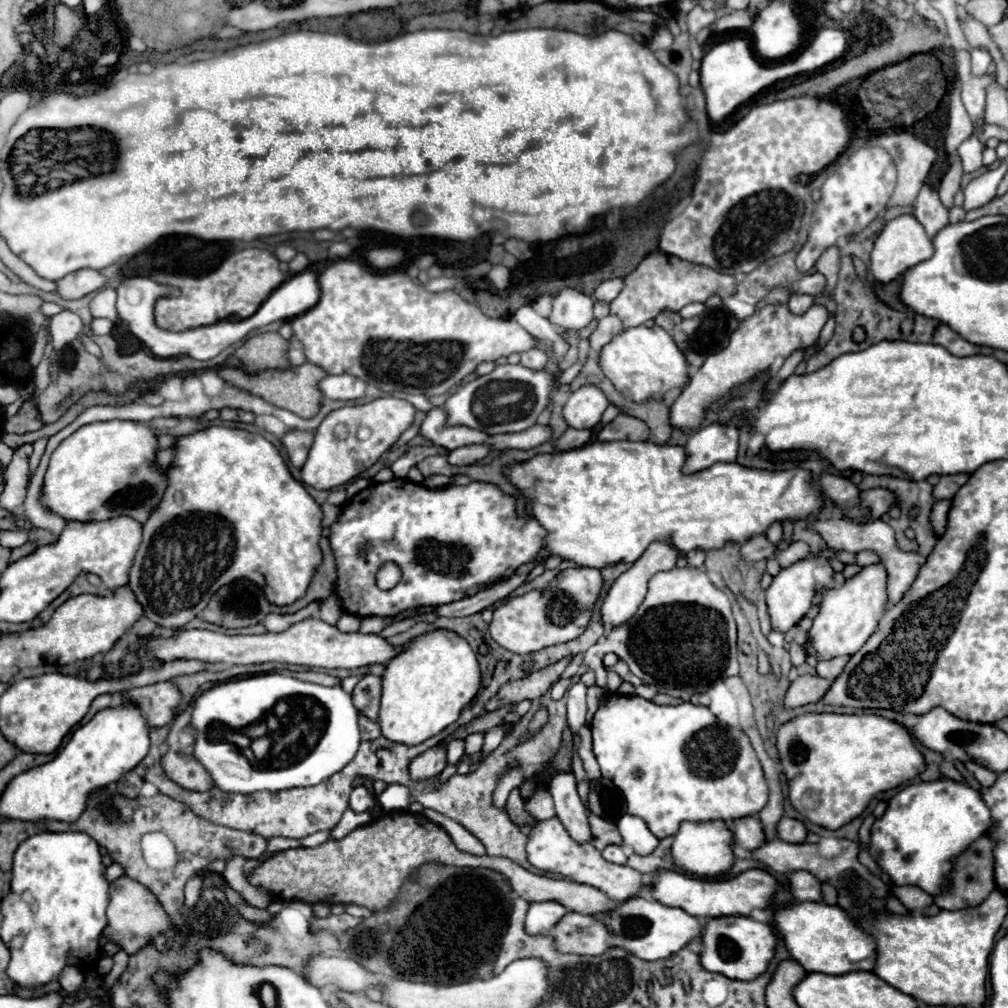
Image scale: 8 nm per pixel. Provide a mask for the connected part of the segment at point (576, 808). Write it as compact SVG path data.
M572 772L568 774L556 774L550 780L550 794L556 804L556 814L568 834L578 842L586 844L592 842L592 832L588 824L588 814L582 806L582 800L576 792L576 782Z

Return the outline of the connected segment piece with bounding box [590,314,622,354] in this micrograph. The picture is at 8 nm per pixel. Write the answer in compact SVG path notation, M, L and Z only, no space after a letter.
M608 314L604 320L598 322L596 332L590 336L590 348L592 348L592 352L600 354L600 350L602 350L616 334L620 334L620 332L622 332L620 320L616 320L616 316Z

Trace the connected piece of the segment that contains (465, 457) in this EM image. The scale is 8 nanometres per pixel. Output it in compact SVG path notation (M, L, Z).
M472 444L472 446L464 446L464 448L452 450L448 454L448 462L452 466L468 466L468 464L474 464L476 460L484 458L488 452L490 452L488 446L476 446L476 444Z

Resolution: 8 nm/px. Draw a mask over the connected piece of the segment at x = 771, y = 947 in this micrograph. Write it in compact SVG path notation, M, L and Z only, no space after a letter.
M720 916L704 920L702 946L704 950L700 954L700 960L706 970L724 974L726 978L750 982L768 970L776 954L778 936L770 924L756 922L746 916Z

